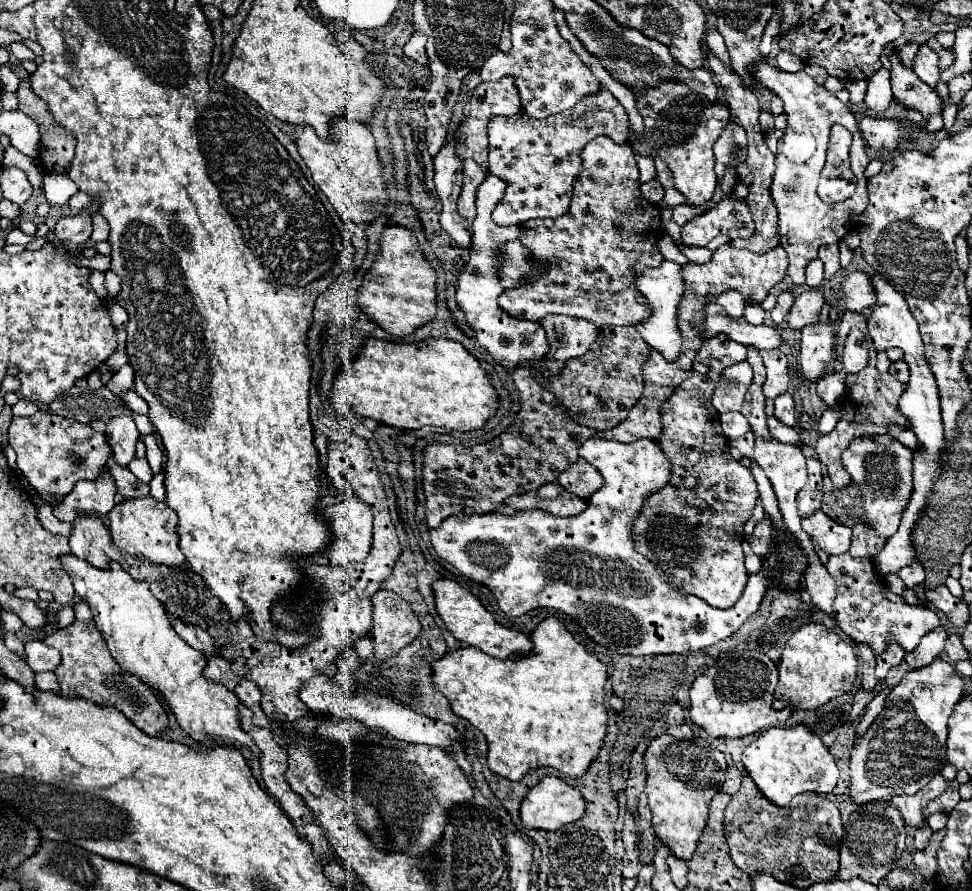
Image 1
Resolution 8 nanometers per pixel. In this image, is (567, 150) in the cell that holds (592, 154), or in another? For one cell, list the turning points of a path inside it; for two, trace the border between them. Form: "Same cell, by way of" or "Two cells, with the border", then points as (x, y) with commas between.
Two cells, with the border (530, 221), (559, 218), (570, 211), (574, 182), (583, 172), (582, 152), (587, 143), (600, 136), (605, 136), (620, 146), (628, 144)

